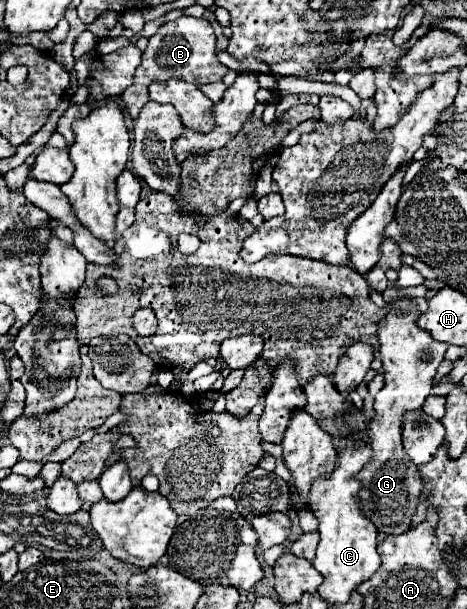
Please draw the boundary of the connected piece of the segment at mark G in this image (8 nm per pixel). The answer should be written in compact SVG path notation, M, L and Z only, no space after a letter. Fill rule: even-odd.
M394 298L386 304L386 310L386 316L378 322L378 358L382 360L382 374L386 384L374 396L376 418L368 424L368 442L372 442L374 456L372 462L360 472L360 482L364 482L360 500L364 502L364 512L372 518L380 532L402 534L410 528L418 496L422 492L422 480L416 472L416 464L412 464L402 448L402 414L422 408L426 396L430 394L436 368L444 360L448 344L434 340L430 332L416 326L420 310L412 298Z

